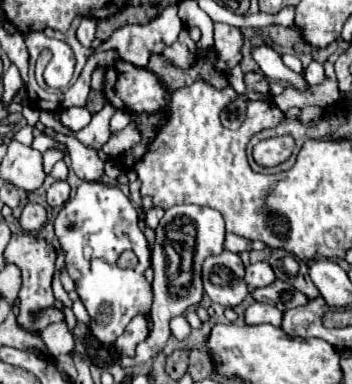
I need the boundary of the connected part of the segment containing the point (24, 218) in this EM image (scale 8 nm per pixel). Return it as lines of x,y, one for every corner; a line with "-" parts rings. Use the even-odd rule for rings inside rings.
31,201
23,207
23,213
19,217
21,227
30,233
39,230
45,223
45,219
47,219
45,209
41,205
37,205
37,203
31,203

